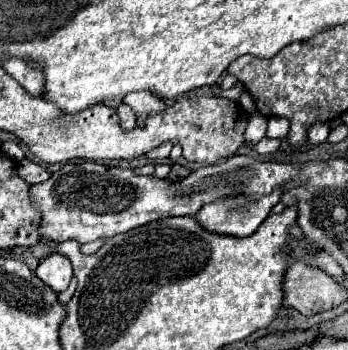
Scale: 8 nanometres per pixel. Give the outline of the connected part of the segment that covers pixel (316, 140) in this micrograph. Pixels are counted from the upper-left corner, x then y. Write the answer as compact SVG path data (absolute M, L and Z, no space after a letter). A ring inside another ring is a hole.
M330 122L317 123L308 129L308 140L313 145L319 145L326 141L330 133Z

